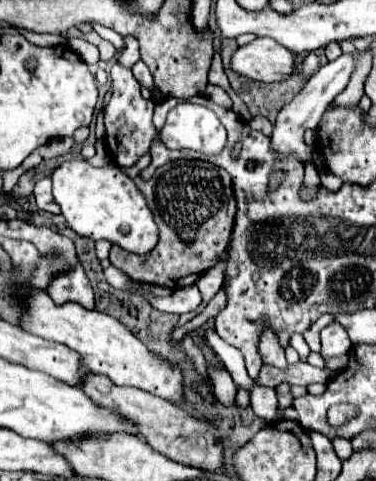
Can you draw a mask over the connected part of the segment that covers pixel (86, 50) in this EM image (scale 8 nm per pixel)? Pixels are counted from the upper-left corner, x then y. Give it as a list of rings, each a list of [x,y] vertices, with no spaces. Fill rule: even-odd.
[[[67,37],[67,43],[71,49],[75,49],[75,53],[87,63],[87,65],[97,65],[100,60],[98,49],[83,39],[75,39],[75,37]]]

